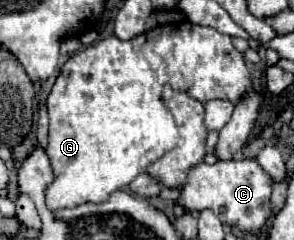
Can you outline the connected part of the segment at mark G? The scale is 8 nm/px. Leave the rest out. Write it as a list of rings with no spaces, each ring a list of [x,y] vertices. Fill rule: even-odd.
[[[179,22],[179,24],[167,24],[167,26],[157,26],[149,32],[143,32],[131,40],[119,40],[117,36],[109,36],[109,38],[103,38],[95,44],[89,44],[85,46],[85,50],[81,52],[75,52],[63,66],[61,66],[61,72],[53,84],[53,90],[51,94],[47,96],[47,112],[49,112],[49,146],[47,146],[47,156],[51,160],[51,166],[53,166],[53,172],[55,172],[55,182],[47,188],[45,192],[45,198],[47,198],[47,208],[55,210],[55,208],[73,208],[73,206],[79,206],[79,204],[85,204],[85,202],[105,202],[111,192],[115,190],[121,190],[121,188],[127,188],[151,162],[159,160],[165,152],[169,152],[175,142],[177,142],[177,126],[175,126],[175,120],[173,116],[169,114],[169,110],[165,108],[163,104],[163,84],[171,84],[173,90],[181,90],[181,92],[189,92],[195,100],[199,102],[207,102],[211,98],[229,98],[235,94],[235,102],[239,102],[239,98],[251,88],[251,78],[249,78],[249,68],[243,60],[243,54],[239,50],[233,48],[231,44],[231,36],[227,34],[221,34],[217,32],[215,28],[209,28],[209,26],[197,26],[197,24],[191,24],[191,22]],[[223,68],[225,68],[225,86],[223,82],[211,82],[211,78],[221,78],[223,76]]]

